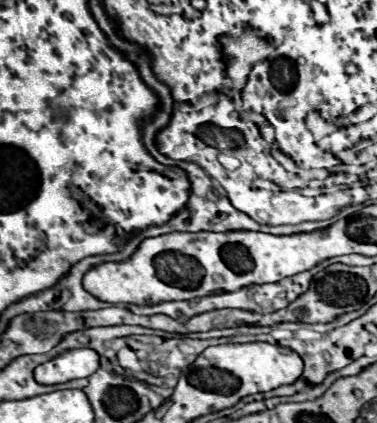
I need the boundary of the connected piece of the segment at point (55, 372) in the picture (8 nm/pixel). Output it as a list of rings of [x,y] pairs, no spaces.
[[[72,349],[42,363],[34,369],[34,379],[40,385],[58,385],[72,379],[88,377],[98,369],[98,353],[92,349]]]

